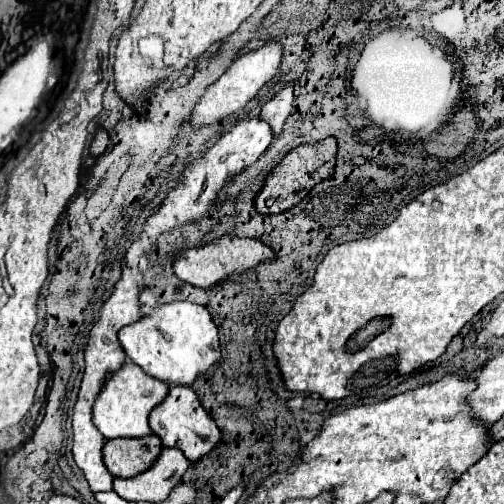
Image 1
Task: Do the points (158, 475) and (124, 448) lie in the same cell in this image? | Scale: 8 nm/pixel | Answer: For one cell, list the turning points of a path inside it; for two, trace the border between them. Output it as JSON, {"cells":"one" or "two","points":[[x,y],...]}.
{"cells":"two","points":[[115,478],[131,479],[140,473],[145,473],[158,460],[163,447]]}

